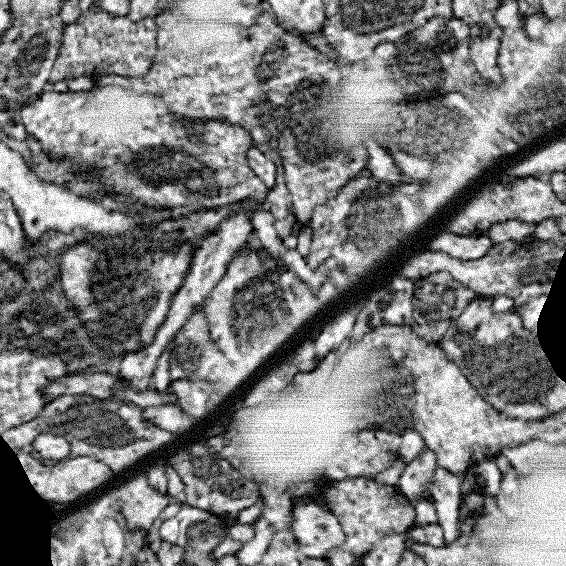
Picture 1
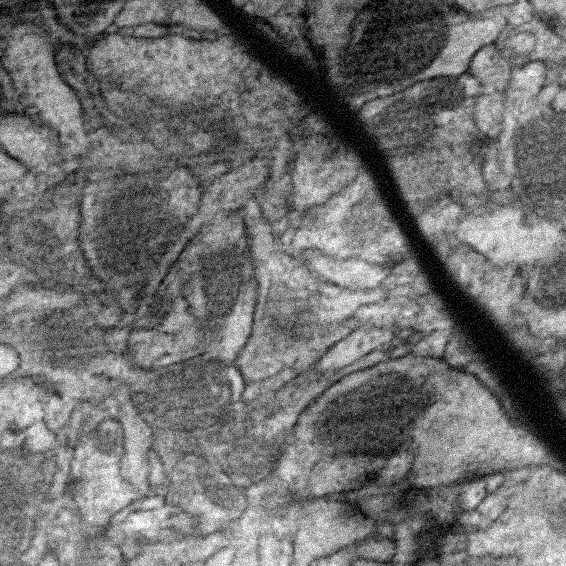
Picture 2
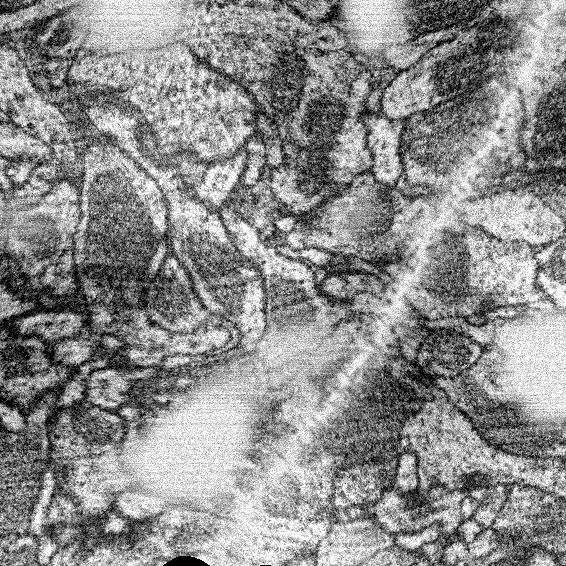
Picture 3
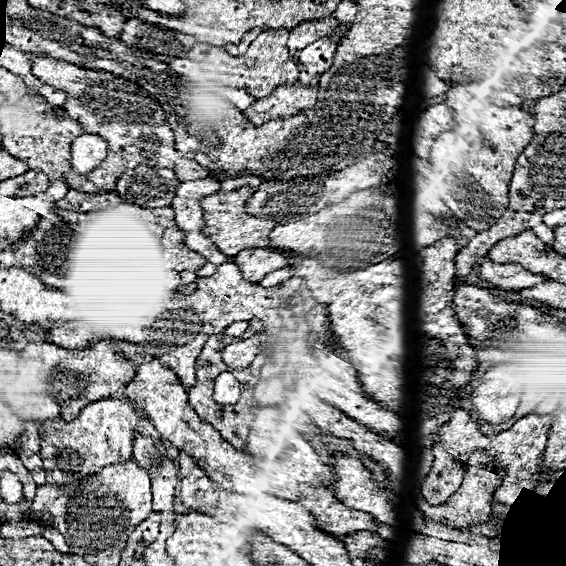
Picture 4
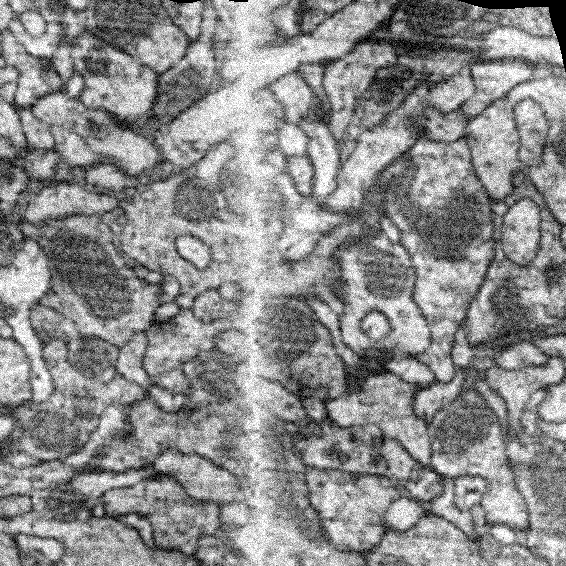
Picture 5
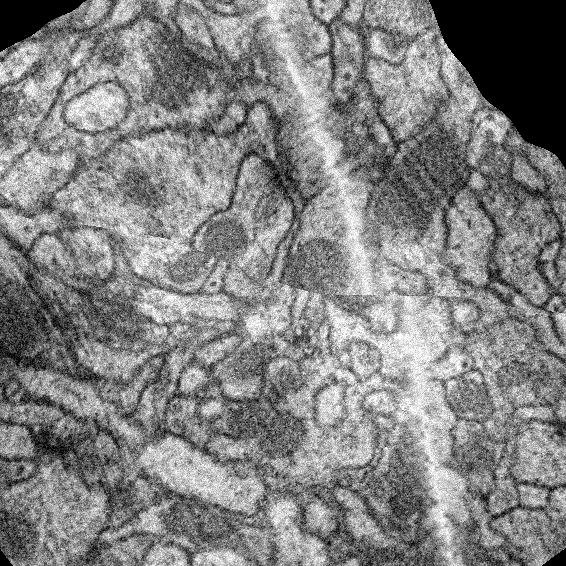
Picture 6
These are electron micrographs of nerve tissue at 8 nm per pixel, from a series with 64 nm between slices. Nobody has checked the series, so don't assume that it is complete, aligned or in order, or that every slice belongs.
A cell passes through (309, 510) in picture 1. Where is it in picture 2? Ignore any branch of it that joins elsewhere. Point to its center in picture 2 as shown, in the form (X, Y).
(276, 554)

